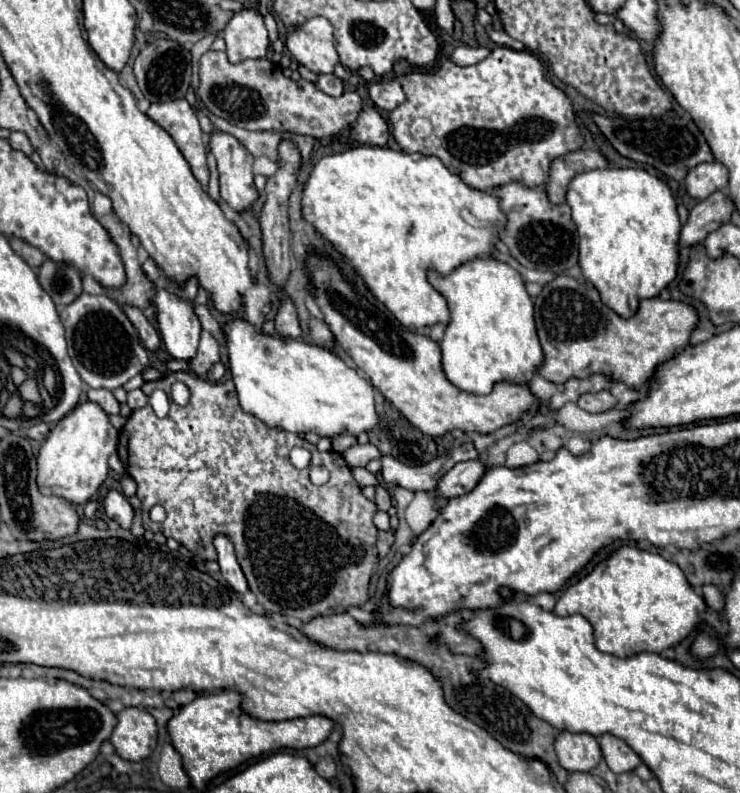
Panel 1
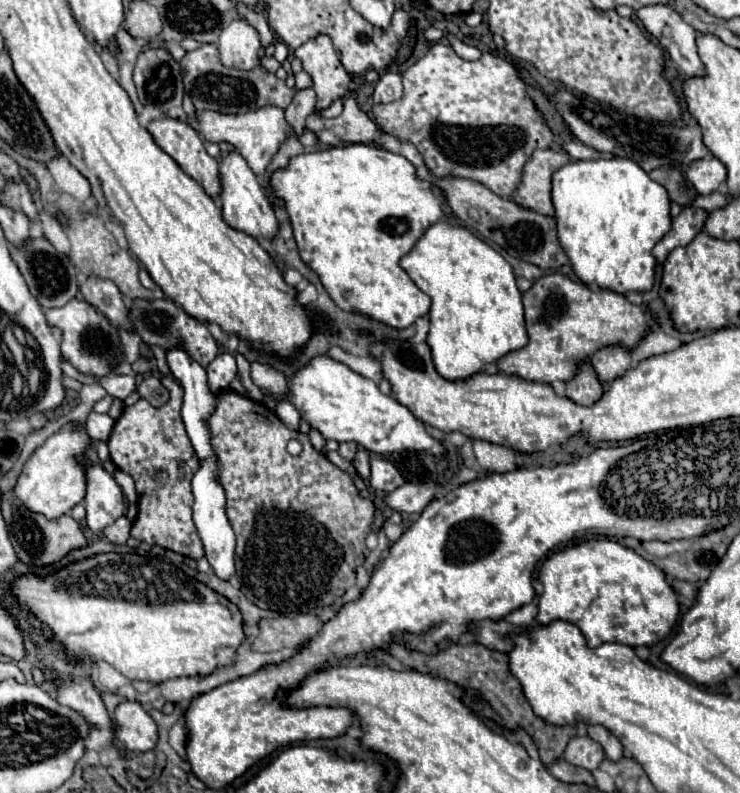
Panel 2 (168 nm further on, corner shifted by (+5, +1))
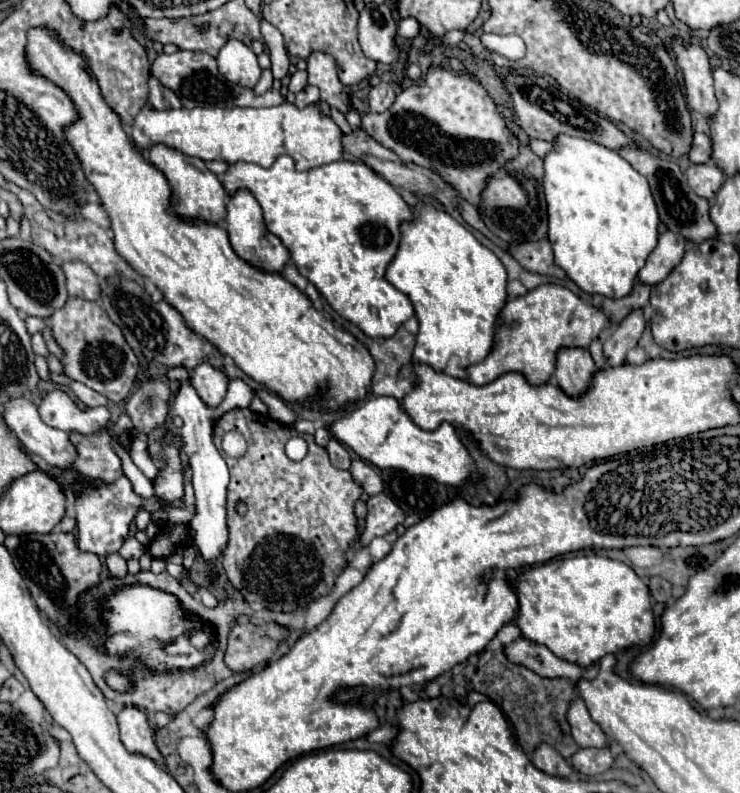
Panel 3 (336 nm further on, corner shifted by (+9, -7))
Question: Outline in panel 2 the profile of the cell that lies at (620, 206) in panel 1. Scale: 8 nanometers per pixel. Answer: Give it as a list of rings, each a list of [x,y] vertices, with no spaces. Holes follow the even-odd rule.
[[[614,156],[614,158],[598,158],[598,160],[572,160],[570,164],[562,166],[560,170],[556,170],[552,174],[552,202],[554,202],[554,210],[556,210],[556,228],[558,228],[558,240],[560,240],[560,246],[564,248],[564,252],[568,254],[570,262],[572,262],[572,268],[576,272],[576,276],[584,282],[584,284],[596,284],[598,288],[606,288],[606,290],[612,290],[612,292],[618,292],[618,294],[624,294],[624,292],[648,292],[652,290],[654,286],[654,266],[656,266],[656,260],[652,256],[652,248],[654,244],[670,230],[670,200],[666,196],[666,190],[650,180],[650,176],[630,158],[622,158],[622,156]]]

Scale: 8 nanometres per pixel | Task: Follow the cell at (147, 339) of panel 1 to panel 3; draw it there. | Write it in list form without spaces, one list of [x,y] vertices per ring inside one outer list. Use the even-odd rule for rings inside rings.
[[[64,262],[62,270],[66,274],[66,286],[70,298],[84,298],[98,302],[102,296],[102,288],[98,276],[82,262]]]

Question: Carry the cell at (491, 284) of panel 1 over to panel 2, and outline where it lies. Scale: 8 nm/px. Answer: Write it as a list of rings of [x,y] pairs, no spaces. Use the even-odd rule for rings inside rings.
[[[448,220],[432,224],[414,244],[414,248],[400,260],[400,266],[412,278],[412,282],[432,298],[430,332],[426,344],[432,350],[436,370],[448,380],[464,380],[466,376],[474,376],[484,364],[494,364],[504,354],[528,344],[522,294],[516,288],[512,266],[492,246],[476,238],[468,228],[450,224]]]

